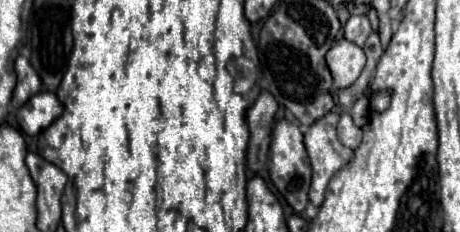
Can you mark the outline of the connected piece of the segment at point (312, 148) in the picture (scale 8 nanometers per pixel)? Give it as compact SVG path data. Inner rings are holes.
M328 112L304 132L304 144L312 168L310 202L314 206L322 204L322 196L332 174L352 158L352 150L342 146L336 136L338 118L340 116L336 112Z

